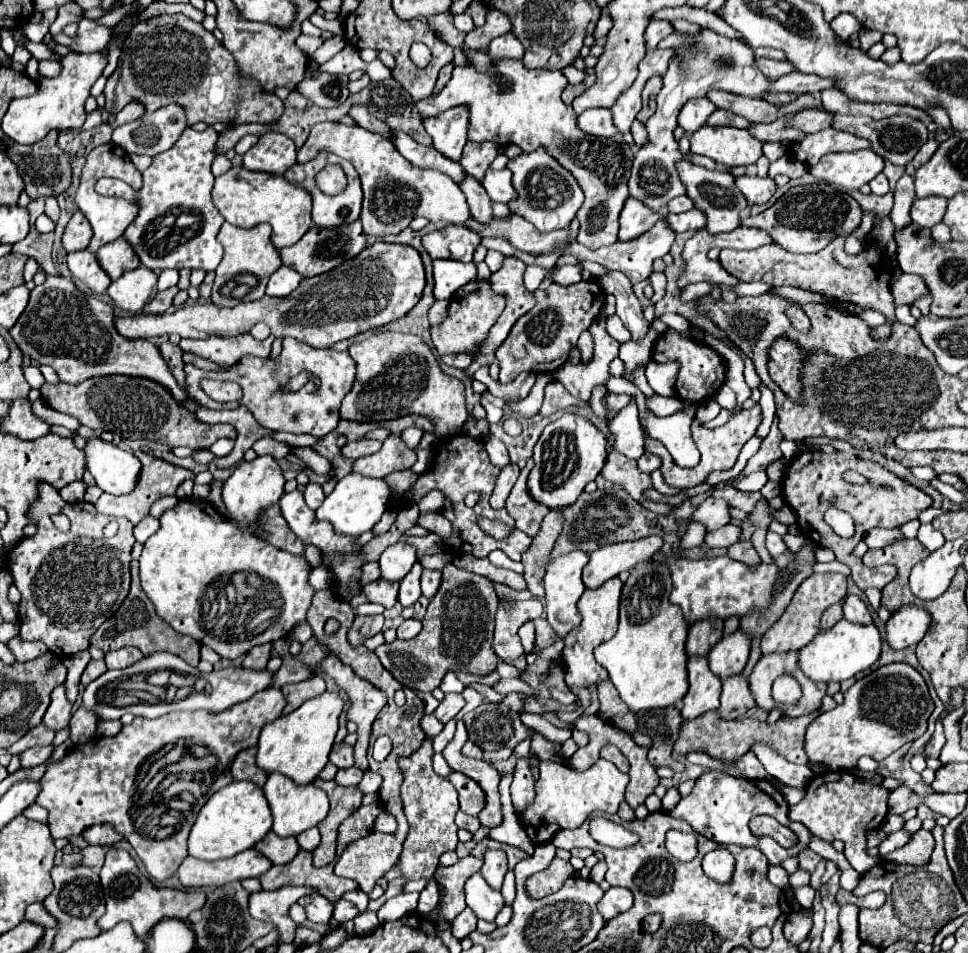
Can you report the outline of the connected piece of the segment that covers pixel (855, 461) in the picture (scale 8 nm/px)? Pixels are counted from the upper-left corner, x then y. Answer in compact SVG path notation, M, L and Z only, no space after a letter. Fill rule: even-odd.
M801 452L801 454L797 454L785 472L785 480L781 482L781 492L783 492L785 502L797 514L797 526L799 526L801 534L807 536L809 540L813 540L815 544L833 550L837 560L851 568L851 578L855 580L855 584L861 590L865 590L867 586L881 590L897 576L895 570L871 570L857 556L853 556L853 550L861 542L861 536L865 536L867 530L877 528L877 526L881 526L881 528L903 526L905 522L915 520L923 510L927 510L933 504L931 496L927 496L923 490L915 488L907 480L901 480L899 476L895 476L893 472L889 472L887 468L883 468L871 460L859 460L857 456L853 456L849 452L831 452L831 454ZM845 470L857 470L869 482L863 486L849 484L843 480ZM829 506L837 506L853 516L855 528L857 528L853 538L845 540L837 534L831 534L831 528L823 520L823 514Z

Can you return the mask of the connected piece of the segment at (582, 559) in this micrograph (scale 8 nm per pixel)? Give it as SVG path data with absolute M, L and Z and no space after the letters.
M573 550L565 556L559 556L557 560L551 560L551 564L547 566L547 574L545 574L545 600L547 600L547 616L549 616L549 624L553 626L553 630L557 632L559 640L549 646L547 650L542 650L536 654L532 652L526 655L527 664L533 664L538 658L538 655L543 655L545 658L555 658L559 660L561 658L561 650L563 650L563 638L581 624L581 614L577 610L577 602L581 598L581 594L585 592L585 586L581 582L581 570L583 566L589 562L589 556L583 552L583 550Z

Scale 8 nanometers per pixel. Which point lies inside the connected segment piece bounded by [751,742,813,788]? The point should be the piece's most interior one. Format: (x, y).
(787, 773)

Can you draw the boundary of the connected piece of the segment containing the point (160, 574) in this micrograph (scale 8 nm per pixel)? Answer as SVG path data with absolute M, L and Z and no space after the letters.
M179 498L179 502L161 516L159 530L145 542L139 568L141 586L153 602L157 616L179 634L193 636L229 660L243 656L253 646L287 636L297 622L305 620L313 598L313 588L307 582L309 564L307 570L303 570L301 558L255 536L245 536L245 532L239 532L239 528L221 516L213 504L197 498Z

